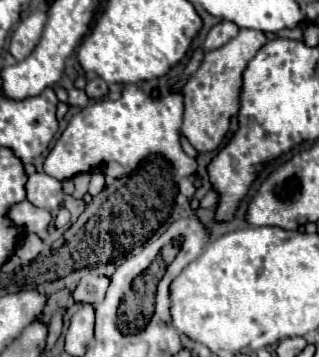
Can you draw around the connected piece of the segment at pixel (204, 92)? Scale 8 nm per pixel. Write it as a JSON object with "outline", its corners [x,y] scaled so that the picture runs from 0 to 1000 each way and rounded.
{"outline":[[[749,84],[749,95],[705,129],[643,151],[624,196],[592,213],[574,241],[580,319],[574,319],[574,381],[624,426],[680,420],[724,364],[724,331],[749,319],[749,269],[762,246],[762,202],[793,157],[837,123],[837,101],[806,84]]]}

